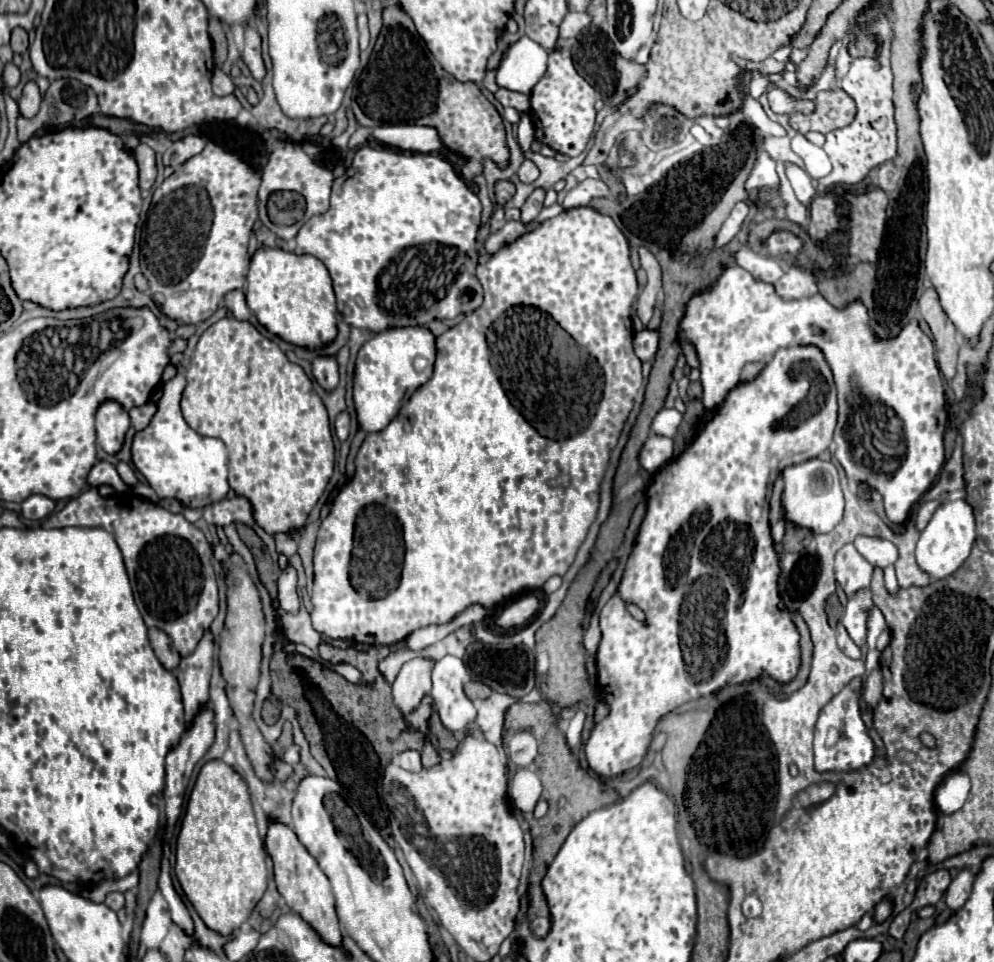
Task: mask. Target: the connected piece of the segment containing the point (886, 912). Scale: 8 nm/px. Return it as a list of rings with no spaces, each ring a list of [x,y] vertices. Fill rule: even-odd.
[[[884,898],[876,908],[874,908],[874,914],[872,914],[872,920],[876,922],[876,924],[882,924],[884,920],[888,920],[890,918],[890,914],[892,914],[892,910],[894,910],[894,906],[892,906],[892,902],[888,900],[888,898]]]

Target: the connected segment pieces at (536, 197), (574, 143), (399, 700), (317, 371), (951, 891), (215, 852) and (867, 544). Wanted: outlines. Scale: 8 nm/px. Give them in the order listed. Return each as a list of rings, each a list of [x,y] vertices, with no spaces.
[[[538,188],[538,190],[534,190],[534,192],[528,196],[528,200],[526,200],[524,206],[522,206],[522,222],[530,224],[530,222],[540,214],[542,202],[544,202],[544,190]]]
[[[562,50],[548,54],[548,70],[544,78],[534,86],[530,96],[530,118],[534,124],[536,140],[554,148],[566,156],[578,156],[584,152],[596,120],[596,90],[576,72],[572,58],[562,56]]]
[[[414,658],[406,662],[392,684],[394,704],[406,716],[416,710],[422,698],[430,692],[430,670],[434,662],[428,658]]]
[[[316,358],[312,362],[312,374],[326,392],[332,392],[338,386],[338,364],[334,358]]]
[[[964,868],[954,880],[952,884],[948,886],[946,890],[946,904],[950,910],[958,910],[964,906],[966,898],[970,896],[970,890],[972,890],[972,882],[974,882],[974,874]]]
[[[210,760],[202,766],[196,784],[190,792],[186,814],[182,820],[182,830],[177,835],[176,862],[174,871],[186,898],[198,912],[198,916],[210,926],[210,930],[218,930],[218,934],[230,936],[232,930],[240,928],[242,922],[250,918],[250,912],[262,898],[266,890],[266,852],[264,840],[258,834],[252,800],[248,794],[248,786],[242,776],[222,760]]]
[[[856,536],[854,546],[872,566],[886,568],[888,564],[894,564],[898,560],[898,548],[890,540],[884,540],[884,538]]]

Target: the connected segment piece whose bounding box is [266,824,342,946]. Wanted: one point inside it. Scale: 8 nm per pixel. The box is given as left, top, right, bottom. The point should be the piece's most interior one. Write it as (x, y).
(303, 885)

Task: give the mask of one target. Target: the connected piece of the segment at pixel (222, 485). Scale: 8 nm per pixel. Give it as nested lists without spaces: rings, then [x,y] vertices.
[[[184,374],[164,382],[158,412],[146,430],[136,432],[132,442],[132,460],[160,498],[176,498],[188,508],[204,508],[228,494],[228,452],[220,438],[200,436],[192,430],[180,412],[180,398],[186,388]]]

